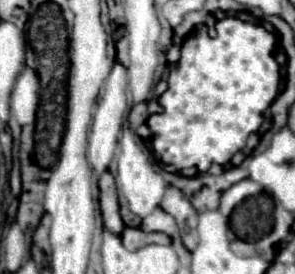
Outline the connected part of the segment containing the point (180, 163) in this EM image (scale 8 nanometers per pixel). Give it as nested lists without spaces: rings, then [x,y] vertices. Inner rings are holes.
[[[225,17],[217,21],[215,33],[211,35],[207,25],[197,25],[181,45],[181,59],[171,65],[169,87],[159,97],[161,113],[155,113],[147,119],[151,129],[153,151],[165,163],[177,171],[197,167],[207,171],[213,163],[227,165],[231,157],[241,151],[247,143],[247,137],[259,131],[265,111],[279,93],[279,63],[273,57],[275,35],[263,29],[261,25],[241,21],[237,17]]]

